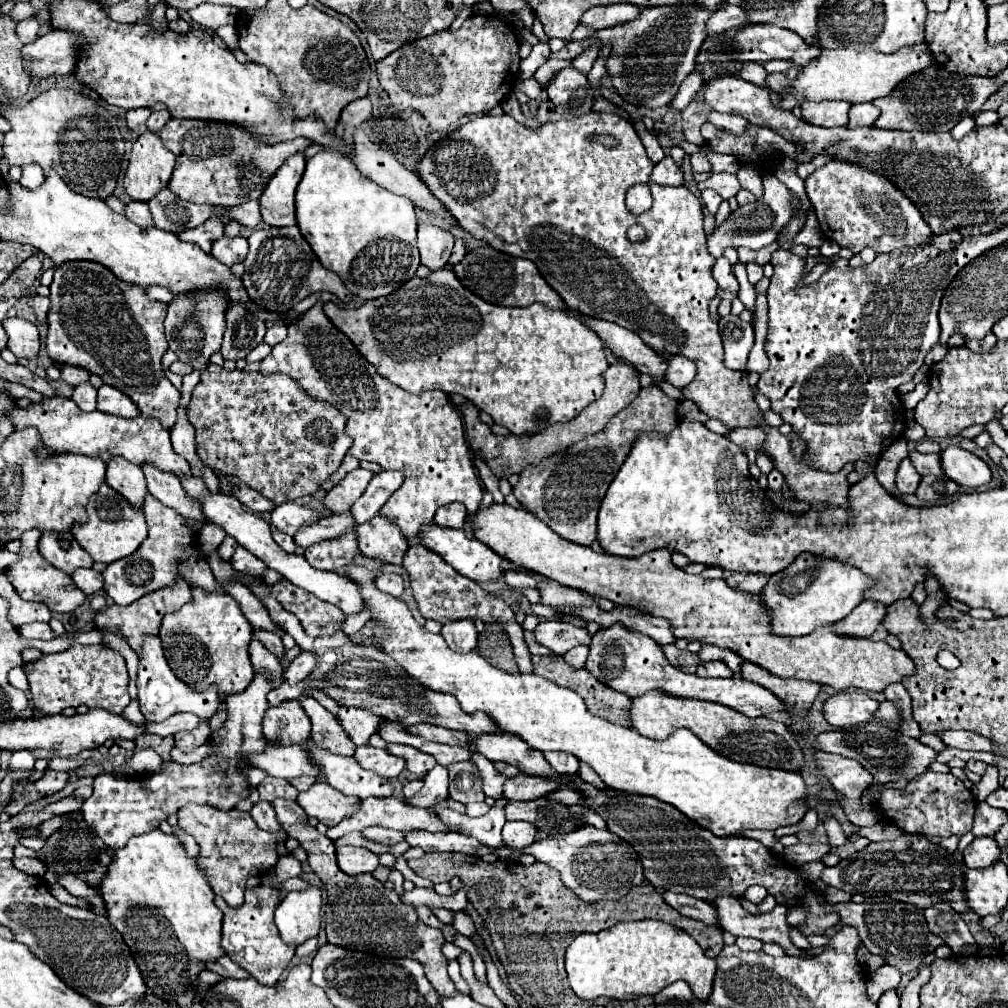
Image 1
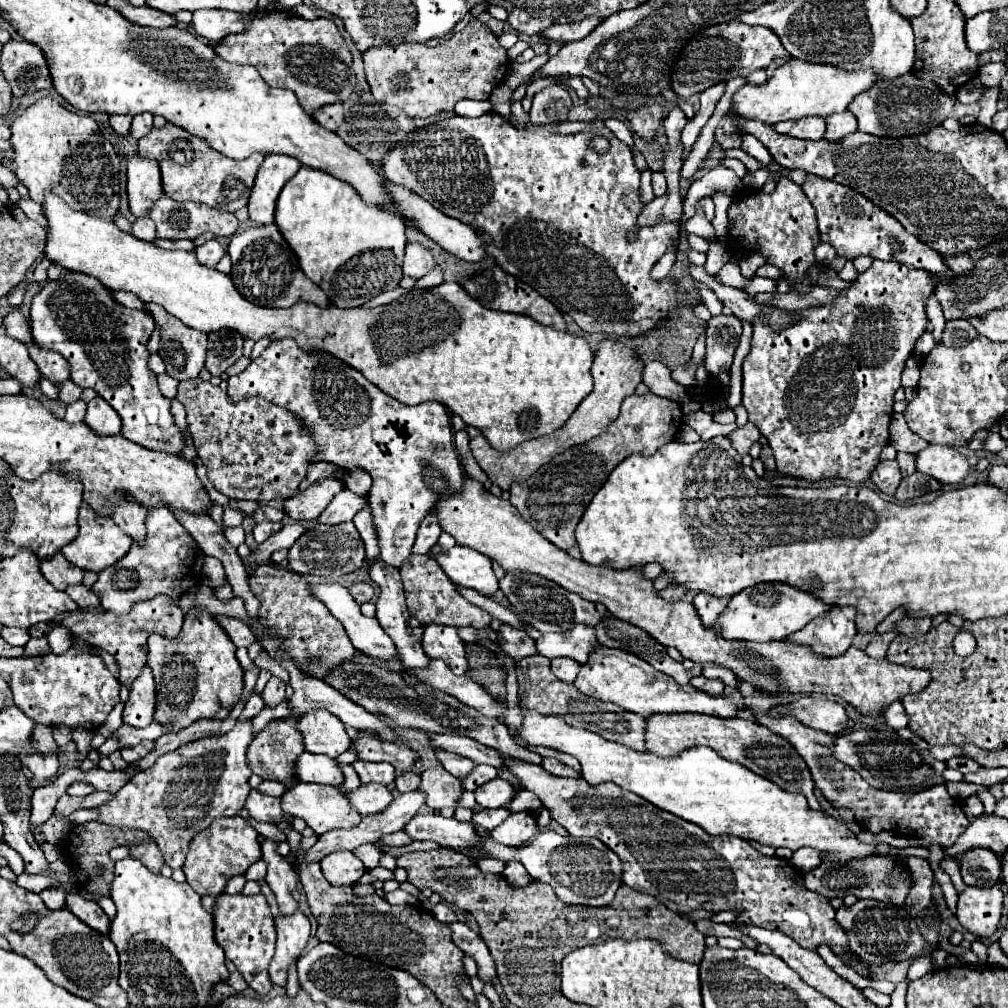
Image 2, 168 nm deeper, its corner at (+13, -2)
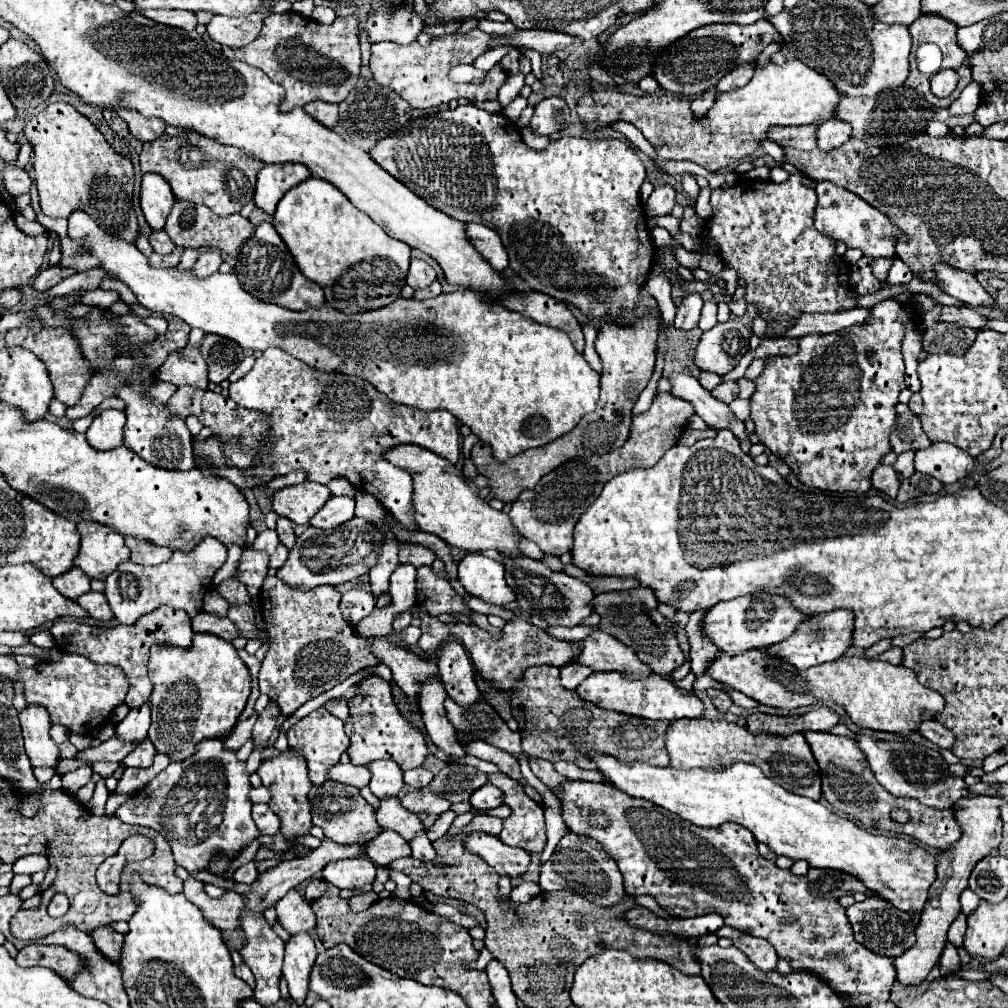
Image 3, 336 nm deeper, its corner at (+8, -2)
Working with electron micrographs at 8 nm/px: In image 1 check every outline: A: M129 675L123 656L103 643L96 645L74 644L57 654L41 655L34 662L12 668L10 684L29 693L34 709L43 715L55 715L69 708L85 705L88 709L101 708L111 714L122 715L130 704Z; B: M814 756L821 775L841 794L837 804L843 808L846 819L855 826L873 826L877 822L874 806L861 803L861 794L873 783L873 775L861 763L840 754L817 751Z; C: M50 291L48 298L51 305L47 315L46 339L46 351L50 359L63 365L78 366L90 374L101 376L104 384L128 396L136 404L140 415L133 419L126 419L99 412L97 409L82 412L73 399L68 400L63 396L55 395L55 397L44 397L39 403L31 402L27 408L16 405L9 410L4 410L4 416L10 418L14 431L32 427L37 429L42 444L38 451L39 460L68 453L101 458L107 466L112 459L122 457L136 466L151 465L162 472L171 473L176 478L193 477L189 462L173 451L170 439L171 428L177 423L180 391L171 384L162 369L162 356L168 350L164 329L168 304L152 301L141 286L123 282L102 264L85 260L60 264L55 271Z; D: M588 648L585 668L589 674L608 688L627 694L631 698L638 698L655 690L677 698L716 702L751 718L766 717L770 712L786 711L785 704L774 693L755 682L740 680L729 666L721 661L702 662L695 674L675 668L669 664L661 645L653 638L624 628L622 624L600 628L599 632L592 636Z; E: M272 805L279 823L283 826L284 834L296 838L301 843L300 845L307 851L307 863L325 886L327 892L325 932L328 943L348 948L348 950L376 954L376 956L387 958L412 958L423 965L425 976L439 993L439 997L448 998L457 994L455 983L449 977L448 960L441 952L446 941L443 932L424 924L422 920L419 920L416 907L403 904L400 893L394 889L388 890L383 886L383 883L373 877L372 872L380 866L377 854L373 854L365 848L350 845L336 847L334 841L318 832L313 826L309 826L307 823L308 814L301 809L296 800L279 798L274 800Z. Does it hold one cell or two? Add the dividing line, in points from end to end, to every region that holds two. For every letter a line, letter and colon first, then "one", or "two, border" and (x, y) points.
A: two, border (20, 666), (27, 680), (27, 691)
B: one
C: two, border (140, 415), (156, 419), (169, 431)
D: two, border (695, 673), (704, 677), (734, 676)
E: two, border (336, 847), (336, 863), (345, 873), (348, 875), (371, 873)

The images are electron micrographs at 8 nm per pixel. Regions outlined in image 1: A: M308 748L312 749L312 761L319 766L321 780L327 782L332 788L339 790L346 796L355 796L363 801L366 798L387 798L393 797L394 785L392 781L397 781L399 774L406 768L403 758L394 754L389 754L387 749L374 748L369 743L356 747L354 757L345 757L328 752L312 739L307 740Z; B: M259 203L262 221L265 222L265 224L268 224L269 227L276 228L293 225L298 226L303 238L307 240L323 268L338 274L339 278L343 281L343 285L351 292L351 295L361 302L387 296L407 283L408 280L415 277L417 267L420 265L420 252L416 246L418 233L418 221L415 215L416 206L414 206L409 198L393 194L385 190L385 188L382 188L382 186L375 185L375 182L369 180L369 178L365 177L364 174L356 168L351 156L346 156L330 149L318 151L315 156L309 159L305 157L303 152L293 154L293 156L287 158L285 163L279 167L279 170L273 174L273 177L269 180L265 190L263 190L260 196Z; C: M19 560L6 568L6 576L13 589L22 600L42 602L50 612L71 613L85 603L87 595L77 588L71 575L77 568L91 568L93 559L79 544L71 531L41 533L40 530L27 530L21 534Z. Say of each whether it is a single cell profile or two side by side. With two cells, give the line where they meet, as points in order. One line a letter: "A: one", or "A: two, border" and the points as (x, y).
A: two, border (354, 756), (354, 759), (365, 769), (378, 773), (391, 781)
B: two, border (308, 159), (305, 162), (304, 172), (295, 188), (294, 214), (296, 224)
C: two, border (42, 533), (37, 542), (38, 551), (53, 566), (70, 576)

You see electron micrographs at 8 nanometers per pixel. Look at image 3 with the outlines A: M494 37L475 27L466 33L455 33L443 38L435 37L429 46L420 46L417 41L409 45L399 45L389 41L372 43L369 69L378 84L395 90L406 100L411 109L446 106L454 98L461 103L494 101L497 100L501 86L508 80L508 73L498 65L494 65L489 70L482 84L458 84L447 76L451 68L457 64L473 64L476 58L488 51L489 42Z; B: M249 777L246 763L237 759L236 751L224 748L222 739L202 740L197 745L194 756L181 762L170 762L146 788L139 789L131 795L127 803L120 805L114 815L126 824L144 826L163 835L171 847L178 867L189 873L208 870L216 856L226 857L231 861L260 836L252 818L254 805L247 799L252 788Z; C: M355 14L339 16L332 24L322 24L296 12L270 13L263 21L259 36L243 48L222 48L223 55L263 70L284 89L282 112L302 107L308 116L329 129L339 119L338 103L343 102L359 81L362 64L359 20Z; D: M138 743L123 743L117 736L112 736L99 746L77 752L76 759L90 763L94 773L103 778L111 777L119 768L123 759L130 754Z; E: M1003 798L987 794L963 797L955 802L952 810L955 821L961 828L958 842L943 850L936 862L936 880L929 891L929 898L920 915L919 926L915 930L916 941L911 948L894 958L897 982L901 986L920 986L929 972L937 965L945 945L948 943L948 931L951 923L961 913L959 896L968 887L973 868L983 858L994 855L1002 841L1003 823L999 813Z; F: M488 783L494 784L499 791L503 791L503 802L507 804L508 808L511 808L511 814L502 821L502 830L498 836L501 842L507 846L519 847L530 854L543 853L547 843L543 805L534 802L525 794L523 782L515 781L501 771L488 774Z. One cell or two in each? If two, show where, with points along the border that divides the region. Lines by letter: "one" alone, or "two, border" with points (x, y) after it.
A: one
B: one
C: two, border (337, 103), (314, 99), (308, 101), (302, 107)
D: two, border (119, 763), (110, 760), (98, 760), (91, 765)
E: one
F: one

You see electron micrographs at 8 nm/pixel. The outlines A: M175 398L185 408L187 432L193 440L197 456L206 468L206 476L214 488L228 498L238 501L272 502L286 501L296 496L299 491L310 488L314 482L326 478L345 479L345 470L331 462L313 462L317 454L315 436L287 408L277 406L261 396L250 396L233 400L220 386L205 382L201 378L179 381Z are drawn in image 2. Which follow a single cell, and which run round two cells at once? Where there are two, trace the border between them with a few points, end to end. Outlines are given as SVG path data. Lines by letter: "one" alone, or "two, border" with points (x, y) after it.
A: two, border (313, 462), (308, 467), (303, 480), (299, 484), (299, 490)

